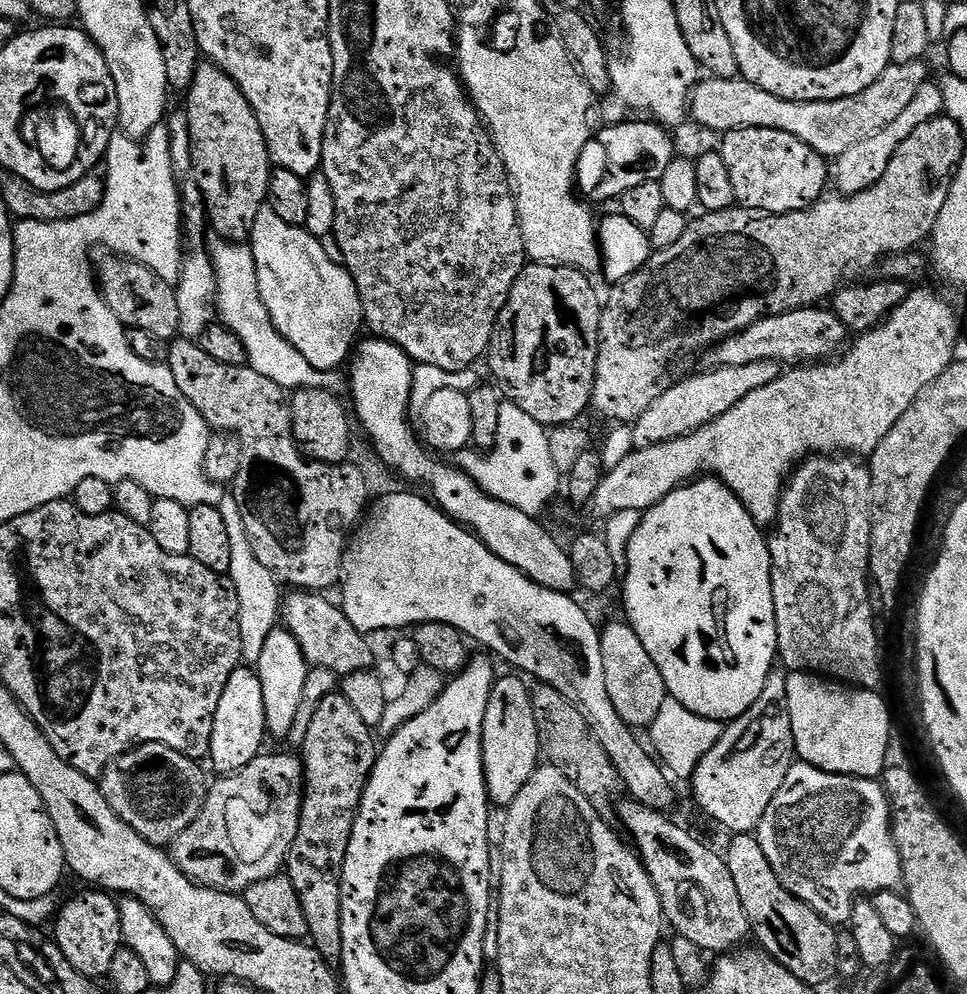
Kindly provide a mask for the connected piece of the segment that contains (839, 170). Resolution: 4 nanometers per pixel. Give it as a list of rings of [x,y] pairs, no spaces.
[[[939,83],[924,84],[922,90],[914,94],[910,106],[906,106],[906,110],[902,110],[902,114],[898,114],[898,118],[894,118],[894,122],[890,122],[886,130],[878,130],[878,134],[866,138],[866,142],[858,142],[855,146],[850,146],[846,154],[839,156],[834,164],[834,184],[840,187],[837,189],[845,196],[853,196],[874,186],[874,182],[878,182],[878,178],[886,174],[886,166],[890,166],[890,158],[894,158],[894,150],[898,150],[898,146],[902,146],[902,142],[906,142],[906,138],[910,138],[910,134],[914,134],[914,130],[918,130],[922,122],[930,122],[934,117],[941,115],[943,110],[944,99]]]

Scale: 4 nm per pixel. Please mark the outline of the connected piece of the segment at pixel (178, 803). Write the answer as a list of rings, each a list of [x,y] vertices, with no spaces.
[[[140,744],[131,752],[111,760],[103,776],[99,777],[98,783],[106,802],[110,802],[114,814],[118,814],[122,822],[126,822],[146,842],[168,846],[178,838],[178,834],[182,834],[182,830],[186,830],[186,826],[190,826],[190,822],[194,822],[194,818],[198,818],[206,802],[210,780],[204,777],[204,772],[200,768],[203,767],[197,761],[178,754],[178,750],[170,750],[170,746]]]

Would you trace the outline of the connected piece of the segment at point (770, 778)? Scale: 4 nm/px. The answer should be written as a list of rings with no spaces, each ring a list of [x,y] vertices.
[[[773,667],[758,702],[725,727],[722,738],[714,742],[714,750],[698,762],[690,777],[701,810],[722,827],[729,828],[729,833],[752,834],[759,829],[770,802],[774,802],[774,794],[782,790],[782,782],[786,782],[786,774],[790,774],[797,759],[786,698],[788,678],[789,673],[783,667]]]

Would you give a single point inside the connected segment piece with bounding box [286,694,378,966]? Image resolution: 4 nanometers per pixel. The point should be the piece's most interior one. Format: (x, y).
(339, 752)

